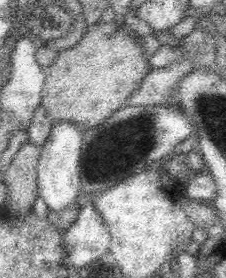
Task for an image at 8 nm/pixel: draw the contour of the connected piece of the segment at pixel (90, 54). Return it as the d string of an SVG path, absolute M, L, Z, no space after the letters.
M99 22L82 35L76 45L60 49L56 61L45 68L45 82L42 92L42 107L53 125L67 121L77 125L83 132L104 123L116 109L125 106L142 79L150 71L147 52L140 44L139 37L129 23Z

